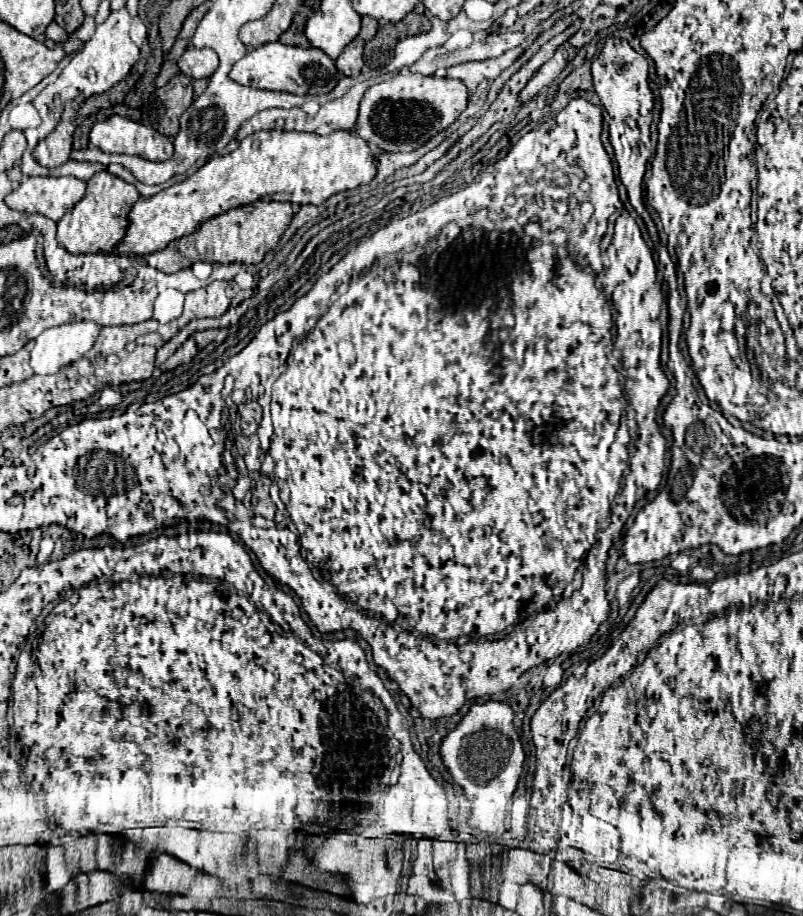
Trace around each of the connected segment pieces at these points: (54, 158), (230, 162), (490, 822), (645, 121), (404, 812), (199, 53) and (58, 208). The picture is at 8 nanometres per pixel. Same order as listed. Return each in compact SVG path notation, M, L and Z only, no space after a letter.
M71 102L65 106L65 112L57 124L57 128L35 148L35 160L41 166L57 168L69 160L71 144L73 144L73 132L77 128L77 116L71 106Z
M283 130L255 132L243 138L235 152L211 158L183 182L165 188L151 198L139 198L129 214L131 224L127 236L117 246L117 252L141 256L163 250L169 242L195 232L197 224L263 198L291 202L297 206L323 204L337 192L369 184L375 174L377 160L369 150L367 140L357 134L345 130L337 130L327 136Z
M505 702L473 704L461 722L439 744L439 754L451 778L471 802L469 826L487 834L505 832L505 808L523 772L525 752L513 728L513 710Z
M611 38L605 42L601 54L593 60L591 72L593 72L595 92L599 94L601 104L611 116L609 140L619 164L619 178L627 188L631 206L643 218L651 240L655 246L658 246L659 235L655 222L643 204L643 172L654 150L649 140L649 126L653 120L653 104L655 104L653 92L649 88L649 64L625 40Z
M397 730L395 738L401 742L401 776L395 786L389 786L383 796L383 806L379 810L379 828L385 834L411 834L421 838L439 838L443 830L449 828L447 820L447 798L443 788L427 772L423 760L413 750L407 730Z
M191 46L179 58L179 70L183 74L191 76L193 80L209 78L217 66L219 66L219 58L217 58L215 50L211 50L211 48L193 48Z
M75 176L23 178L21 186L11 192L5 202L13 210L27 214L37 212L57 222L85 196L85 188L87 184Z

